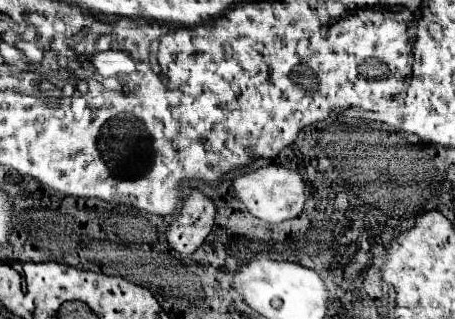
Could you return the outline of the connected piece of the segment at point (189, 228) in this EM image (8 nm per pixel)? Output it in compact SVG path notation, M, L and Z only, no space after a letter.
M192 190L182 204L176 220L166 228L168 244L182 254L194 254L212 232L216 204L200 190Z

